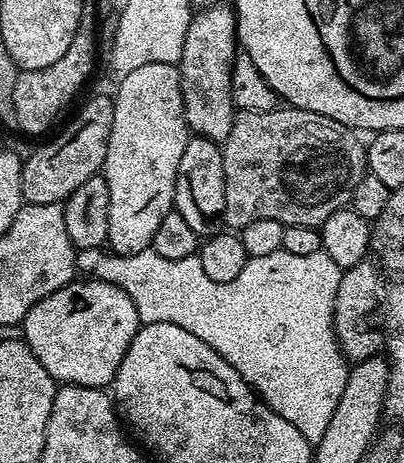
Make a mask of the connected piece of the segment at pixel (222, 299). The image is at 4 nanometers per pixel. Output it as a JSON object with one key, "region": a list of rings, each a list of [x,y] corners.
{"region":[[[104,246],[82,249],[78,254],[80,259],[77,263],[77,271],[81,275],[95,276],[97,279],[108,281],[110,284],[124,289],[126,295],[130,296],[130,300],[134,302],[141,323],[165,322],[166,324],[178,324],[178,328],[186,328],[186,332],[198,336],[198,340],[206,340],[206,344],[210,344],[210,348],[214,348],[214,352],[218,352],[218,356],[222,356],[222,360],[226,360],[226,364],[230,364],[230,368],[234,368],[238,372],[238,376],[242,376],[242,380],[246,380],[246,384],[256,391],[258,397],[271,410],[278,412],[278,416],[282,416],[282,420],[290,420],[290,424],[294,424],[294,428],[298,428],[298,432],[302,432],[302,436],[306,436],[308,442],[315,444],[322,440],[326,428],[330,428],[334,408],[338,408],[338,399],[342,397],[342,388],[346,388],[346,380],[350,369],[348,359],[341,354],[340,345],[336,343],[336,332],[332,326],[334,296],[338,292],[338,280],[342,271],[338,264],[334,264],[334,260],[330,260],[330,256],[324,254],[323,249],[318,252],[310,252],[310,256],[294,256],[294,252],[279,250],[278,252],[270,252],[270,256],[249,258],[242,268],[242,272],[238,272],[238,276],[229,282],[210,280],[210,276],[206,276],[206,272],[202,272],[202,264],[196,254],[186,256],[186,260],[166,260],[166,256],[158,256],[149,248],[137,254],[113,256],[109,249]]]}

